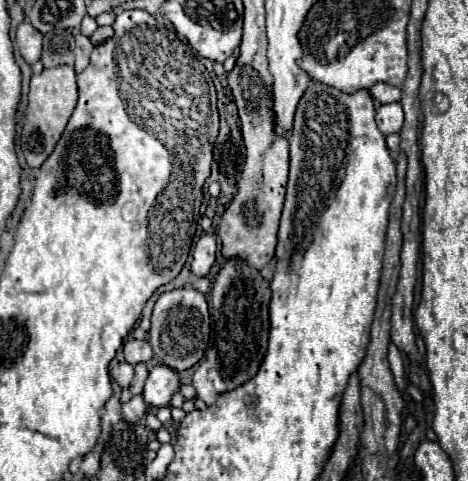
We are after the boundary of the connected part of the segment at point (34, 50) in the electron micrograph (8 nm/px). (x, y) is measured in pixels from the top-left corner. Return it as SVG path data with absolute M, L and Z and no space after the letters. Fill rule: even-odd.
M23 20L17 28L17 46L19 46L19 52L27 64L33 64L39 60L41 42L43 42L43 34L39 30L35 30L31 26L31 22Z

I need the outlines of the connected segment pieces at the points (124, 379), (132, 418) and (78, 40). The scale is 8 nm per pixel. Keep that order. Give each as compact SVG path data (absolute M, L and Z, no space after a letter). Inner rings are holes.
M121 362L117 364L113 370L111 370L111 378L121 386L121 388L127 388L131 378L133 378L133 366L127 364L127 362Z
M135 396L129 402L123 404L123 414L127 422L139 422L141 418L145 418L147 414L147 402L143 400L143 396Z
M77 34L75 36L75 72L81 72L89 64L91 50L93 50L93 44L89 42L89 38L83 34Z

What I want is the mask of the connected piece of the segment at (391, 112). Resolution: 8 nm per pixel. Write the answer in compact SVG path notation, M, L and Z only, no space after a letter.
M391 102L391 104L383 104L377 114L377 126L379 130L387 136L391 132L399 132L403 126L403 108L399 102Z

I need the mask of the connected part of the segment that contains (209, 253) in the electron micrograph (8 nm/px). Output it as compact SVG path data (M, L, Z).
M213 234L201 236L199 242L195 244L193 262L191 262L191 270L193 270L195 276L207 276L207 272L215 264L215 252L217 252L215 236Z

